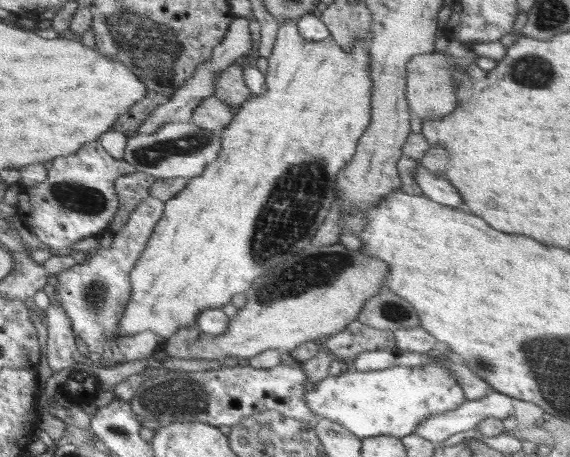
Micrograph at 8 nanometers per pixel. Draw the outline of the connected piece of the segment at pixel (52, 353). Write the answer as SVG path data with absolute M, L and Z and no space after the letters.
M47 284L43 289L49 297L49 307L46 309L46 322L48 326L47 363L54 372L63 368L83 362L77 351L75 335L71 330L71 319L67 317L65 309L59 305L56 287Z

